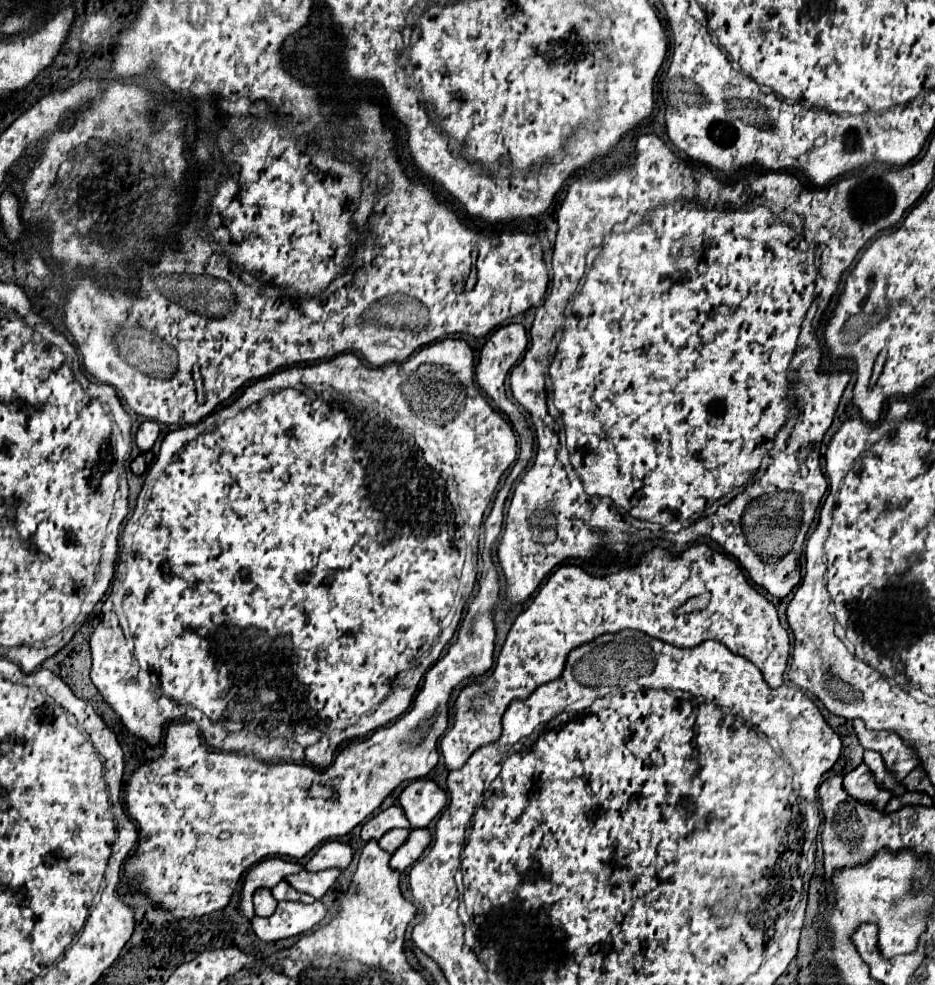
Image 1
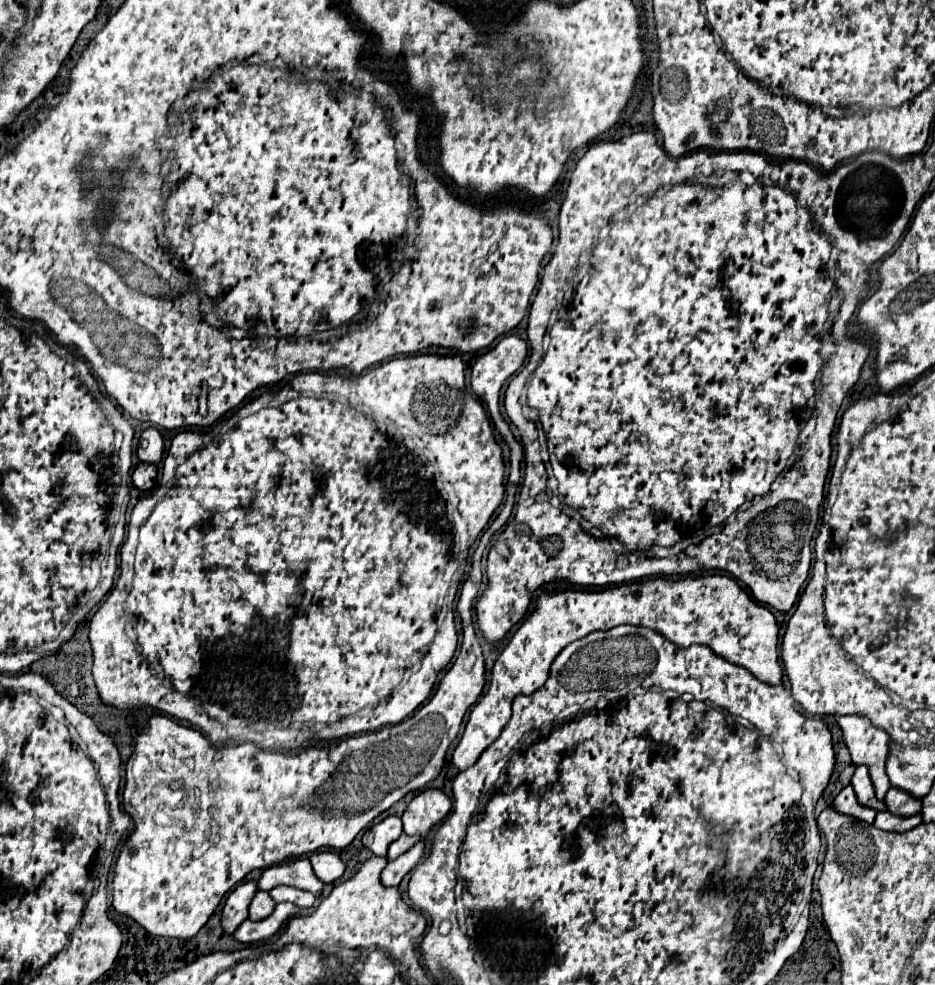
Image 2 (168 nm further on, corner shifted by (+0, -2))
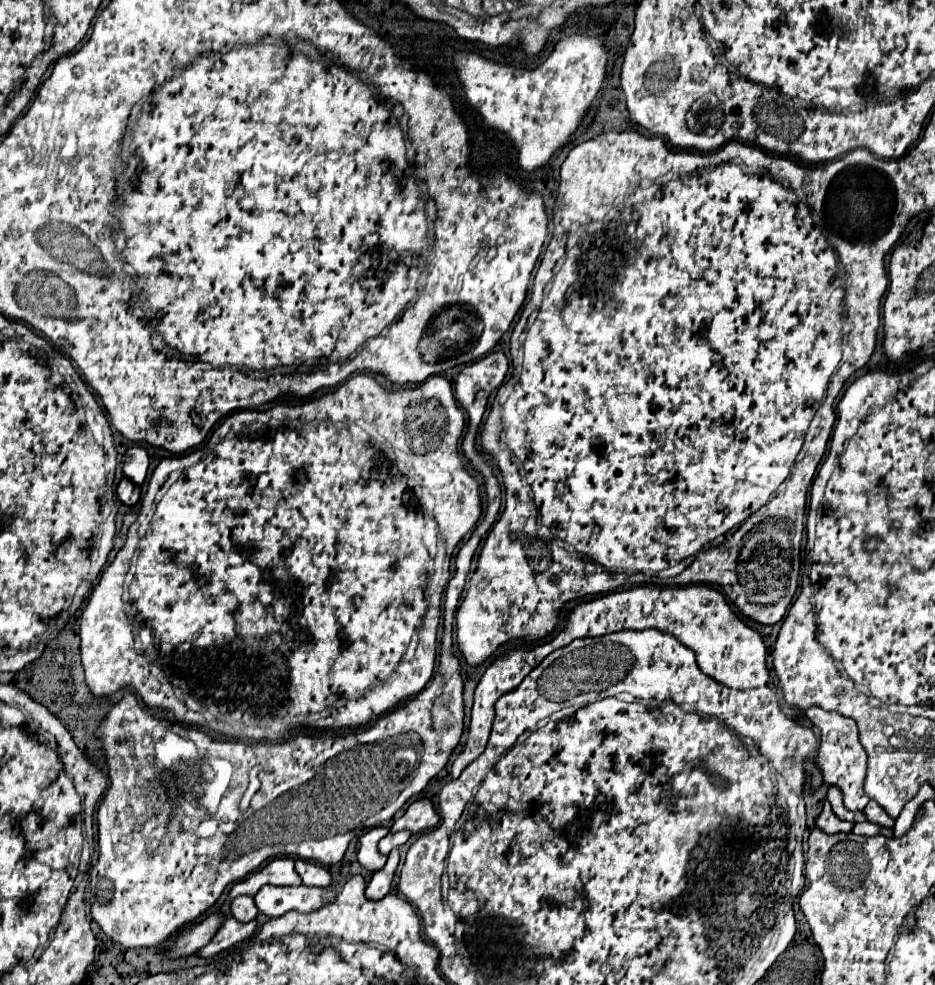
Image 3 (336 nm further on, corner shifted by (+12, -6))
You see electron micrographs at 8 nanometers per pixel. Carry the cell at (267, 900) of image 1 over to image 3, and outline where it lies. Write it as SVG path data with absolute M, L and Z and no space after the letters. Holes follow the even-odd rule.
M238 896L238 898L234 898L232 900L232 914L240 922L254 920L256 914L258 914L258 908L254 904L254 898L250 898L250 896Z

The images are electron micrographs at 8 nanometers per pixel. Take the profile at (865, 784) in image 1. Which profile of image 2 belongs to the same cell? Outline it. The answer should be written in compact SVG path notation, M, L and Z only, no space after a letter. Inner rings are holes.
M848 784L836 798L834 798L834 808L842 814L852 814L854 818L860 818L864 822L874 822L876 810L868 810L868 806L860 806L860 802L856 802L856 792L852 790L852 784Z

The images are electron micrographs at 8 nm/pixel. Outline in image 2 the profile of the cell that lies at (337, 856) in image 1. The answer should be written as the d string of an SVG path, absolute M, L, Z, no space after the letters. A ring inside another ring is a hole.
M316 852L310 856L310 862L312 862L316 876L326 884L338 880L346 868L346 864L336 852Z

